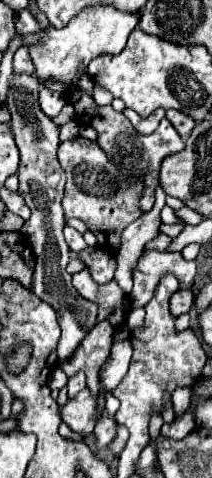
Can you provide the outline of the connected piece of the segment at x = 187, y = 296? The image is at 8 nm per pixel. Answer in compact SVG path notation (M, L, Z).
M178 289L176 295L172 295L170 299L170 309L172 309L172 315L182 315L182 313L190 313L194 305L194 293L192 289Z

